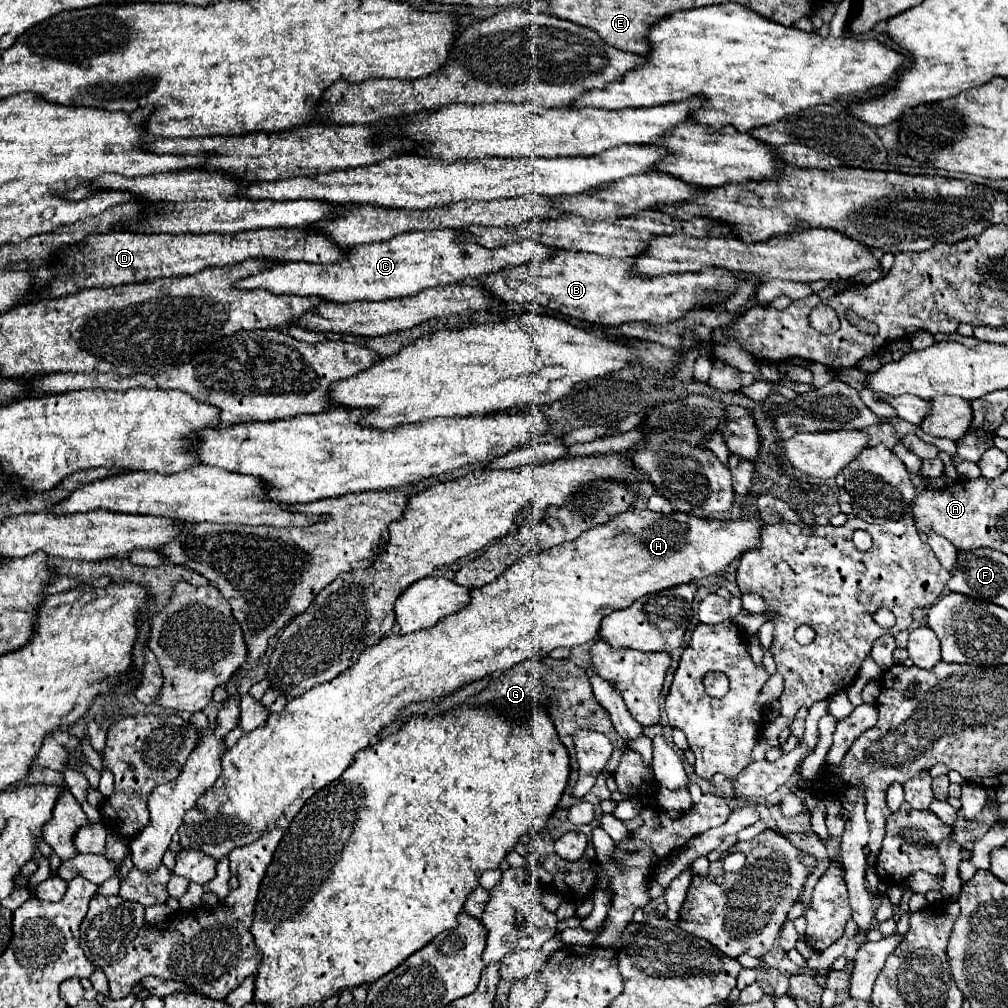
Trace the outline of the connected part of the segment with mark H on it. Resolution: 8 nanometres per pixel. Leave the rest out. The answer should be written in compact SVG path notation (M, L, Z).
M629 510L621 516L617 516L617 520L611 520L609 524L603 524L603 526L597 526L593 530L587 530L585 534L581 534L577 540L573 542L563 542L559 546L553 546L549 550L543 550L543 552L531 551L527 556L523 556L521 560L517 560L515 564L511 564L499 578L497 582L485 586L485 588L477 588L471 592L471 604L465 606L459 614L453 614L453 616L447 616L443 620L439 620L433 628L429 630L417 630L413 634L403 634L403 636L385 636L379 644L371 646L371 648L365 648L361 654L359 654L359 660L349 666L343 674L339 674L335 680L329 680L329 682L323 682L323 684L317 684L313 686L311 690L307 690L303 696L299 698L293 698L287 702L287 706L283 708L283 712L279 714L271 714L267 724L263 728L257 728L255 732L251 734L243 734L239 738L239 742L229 748L223 756L221 756L221 766L223 766L223 772L221 776L217 778L217 782L205 790L205 794L201 796L201 800L185 814L185 820L179 828L179 844L181 848L193 848L193 846L211 846L211 856L213 858L221 858L221 856L227 856L233 848L237 846L245 846L245 844L251 844L251 840L255 842L257 838L261 838L265 832L273 830L273 828L287 828L291 824L291 820L295 818L295 814L301 810L301 806L315 794L319 792L323 786L331 784L333 780L337 780L343 770L353 762L353 756L367 748L375 738L377 734L391 726L407 706L411 704L417 704L417 702L425 702L425 700L437 700L441 696L449 696L453 694L455 690L459 690L461 686L469 684L469 682L475 682L475 680L481 680L485 676L493 676L497 672L503 672L527 658L533 658L533 660L539 660L539 658L545 658L551 650L559 648L559 646L577 646L577 644L585 644L585 642L591 642L597 638L597 628L601 624L601 620L615 612L615 610L625 610L629 608L629 604L633 604L637 598L645 596L645 594L653 594L653 592L659 592L659 590L665 590L665 588L673 588L673 586L679 586L679 584L685 584L685 582L695 582L695 580L701 580L705 576L711 576L711 574L717 574L717 572L723 572L737 556L749 552L749 550L757 550L761 548L761 522L757 518L747 518L747 520L721 520L721 518L715 518L715 520L707 520L707 518L697 518L693 514L685 514L685 512L671 512L667 516L661 516L657 512L651 512L651 510Z

